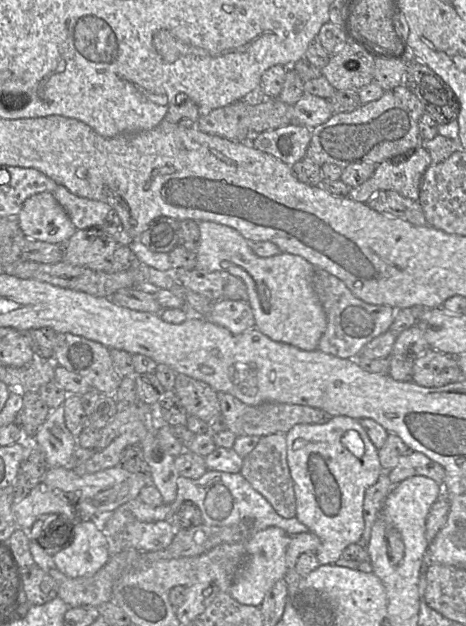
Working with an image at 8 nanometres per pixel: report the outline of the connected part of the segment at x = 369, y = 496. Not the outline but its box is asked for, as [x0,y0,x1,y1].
[358,472,393,548]

